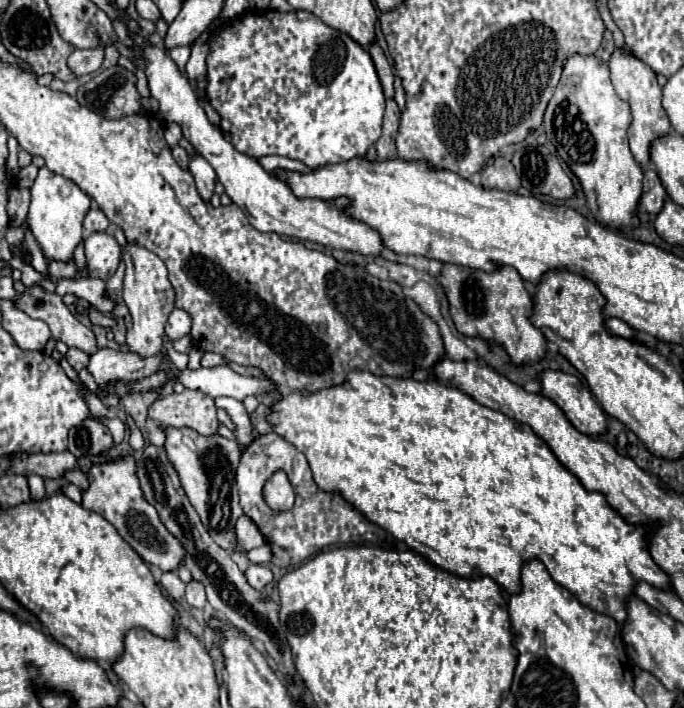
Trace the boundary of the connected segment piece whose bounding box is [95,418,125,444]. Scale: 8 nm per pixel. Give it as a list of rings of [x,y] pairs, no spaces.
[[[95,418],[95,420],[101,420],[101,422],[108,427],[115,444],[120,444],[123,441],[125,435],[125,425],[120,419]]]

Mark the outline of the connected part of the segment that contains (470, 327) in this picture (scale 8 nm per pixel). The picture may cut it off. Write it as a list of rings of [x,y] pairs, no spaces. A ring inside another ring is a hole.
[[[443,264],[439,282],[447,294],[457,332],[503,344],[513,364],[531,364],[545,356],[545,336],[529,322],[533,302],[515,268],[497,266],[493,272],[481,272],[457,264]]]

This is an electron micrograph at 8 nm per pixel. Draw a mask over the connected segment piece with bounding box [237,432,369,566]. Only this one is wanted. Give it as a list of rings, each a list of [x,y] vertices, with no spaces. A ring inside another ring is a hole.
[[[267,432],[263,436],[257,436],[241,454],[241,464],[237,468],[237,486],[241,496],[241,508],[243,512],[259,526],[263,536],[273,548],[273,564],[277,566],[295,566],[303,560],[315,556],[325,546],[331,544],[363,544],[367,540],[369,522],[361,512],[357,512],[351,504],[347,504],[341,496],[321,492],[311,476],[309,464],[305,456],[285,442],[275,432]],[[283,470],[295,490],[295,504],[291,510],[273,512],[265,500],[263,500],[263,486],[269,482],[269,476],[273,472]]]

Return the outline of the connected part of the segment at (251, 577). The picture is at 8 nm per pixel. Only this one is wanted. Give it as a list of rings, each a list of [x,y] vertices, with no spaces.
[[[251,564],[245,572],[247,576],[247,582],[255,588],[255,590],[263,590],[271,580],[273,580],[273,574],[267,566],[261,566],[261,564]]]

